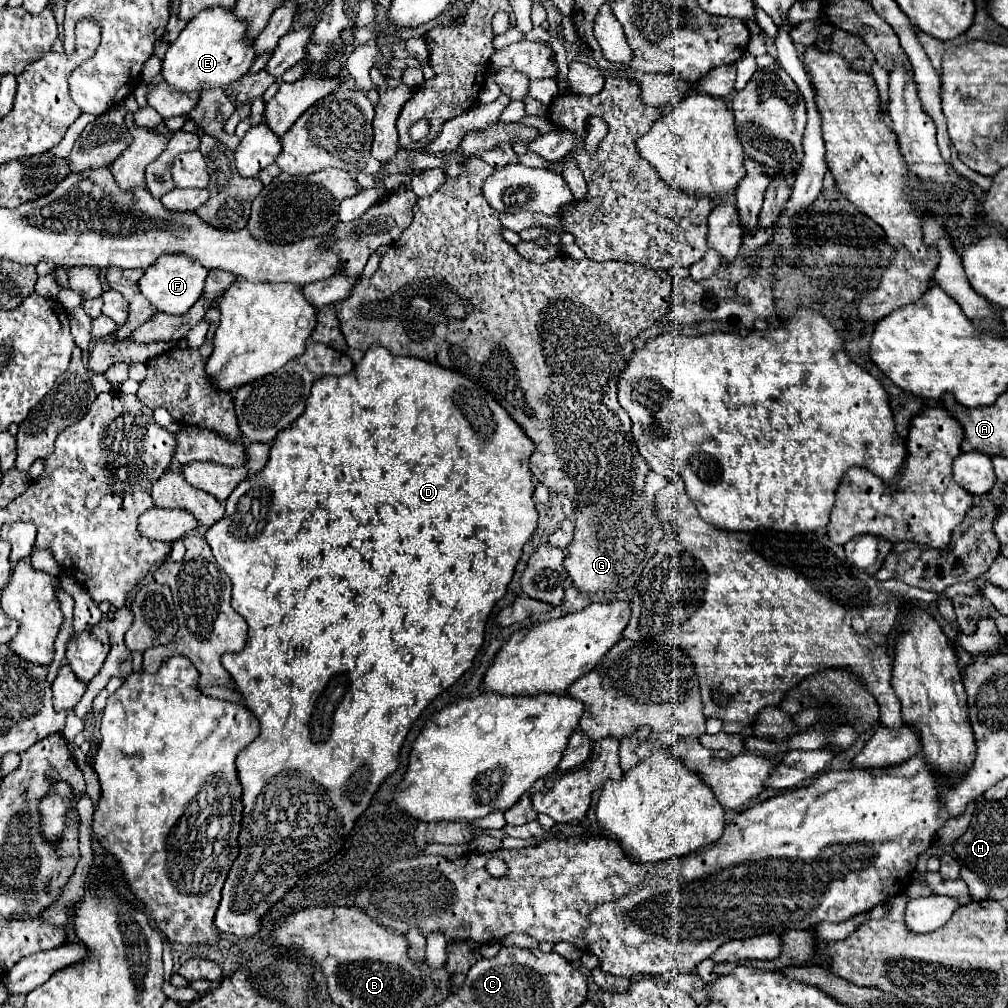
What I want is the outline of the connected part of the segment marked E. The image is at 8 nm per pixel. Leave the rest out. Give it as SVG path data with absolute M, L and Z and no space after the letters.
M206 8L186 24L178 40L168 48L162 60L162 74L174 90L200 92L206 88L224 88L240 80L254 60L256 50L254 42L246 38L246 20L236 18L228 8Z

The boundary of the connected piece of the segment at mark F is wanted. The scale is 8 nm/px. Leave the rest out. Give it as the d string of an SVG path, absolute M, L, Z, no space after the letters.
M166 254L166 256L160 256L150 268L146 268L140 280L140 292L152 302L152 306L158 312L180 316L180 314L186 314L190 306L202 296L206 276L208 276L208 270L200 262L194 262L190 256Z

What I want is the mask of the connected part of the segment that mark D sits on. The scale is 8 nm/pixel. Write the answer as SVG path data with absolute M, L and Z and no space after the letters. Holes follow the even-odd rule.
M370 346L352 374L338 378L324 376L314 382L304 414L274 438L266 468L236 486L228 498L224 518L206 530L206 540L216 562L232 580L232 608L244 616L248 624L248 642L244 650L236 654L226 652L222 656L222 666L242 694L244 706L250 708L260 722L258 738L236 758L244 814L238 836L240 854L228 872L214 918L214 926L220 932L254 936L262 928L262 916L294 890L306 870L318 868L338 854L344 838L352 832L356 818L370 806L372 796L382 782L396 772L400 764L400 748L412 724L442 690L450 688L468 668L472 668L484 642L486 620L494 604L506 594L514 568L522 556L522 546L530 540L536 528L538 514L532 500L534 482L528 468L532 452L534 444L526 438L522 428L518 428L510 414L470 378L420 358L392 356L382 346ZM462 454L468 458L466 462L462 460Z

